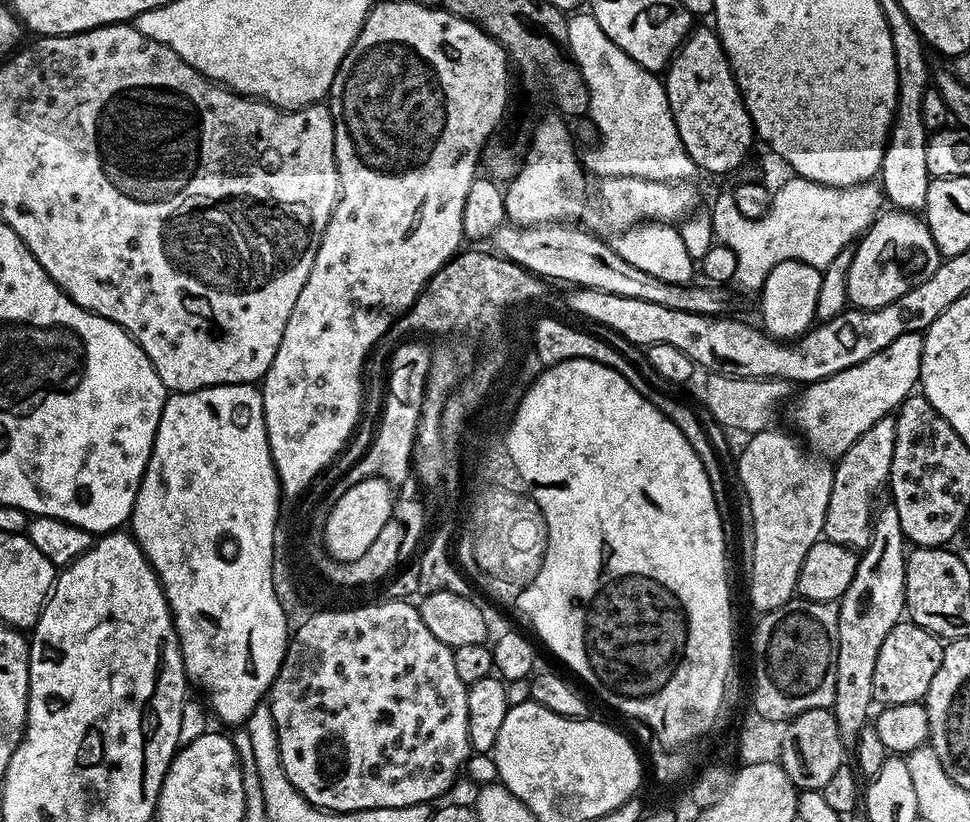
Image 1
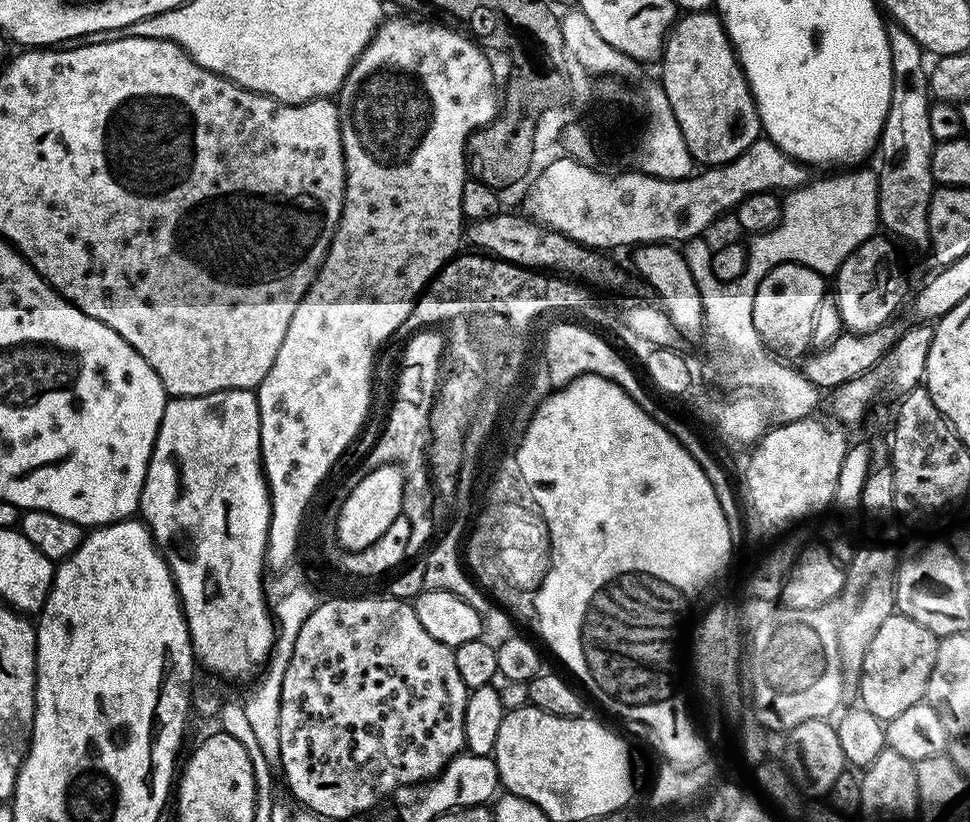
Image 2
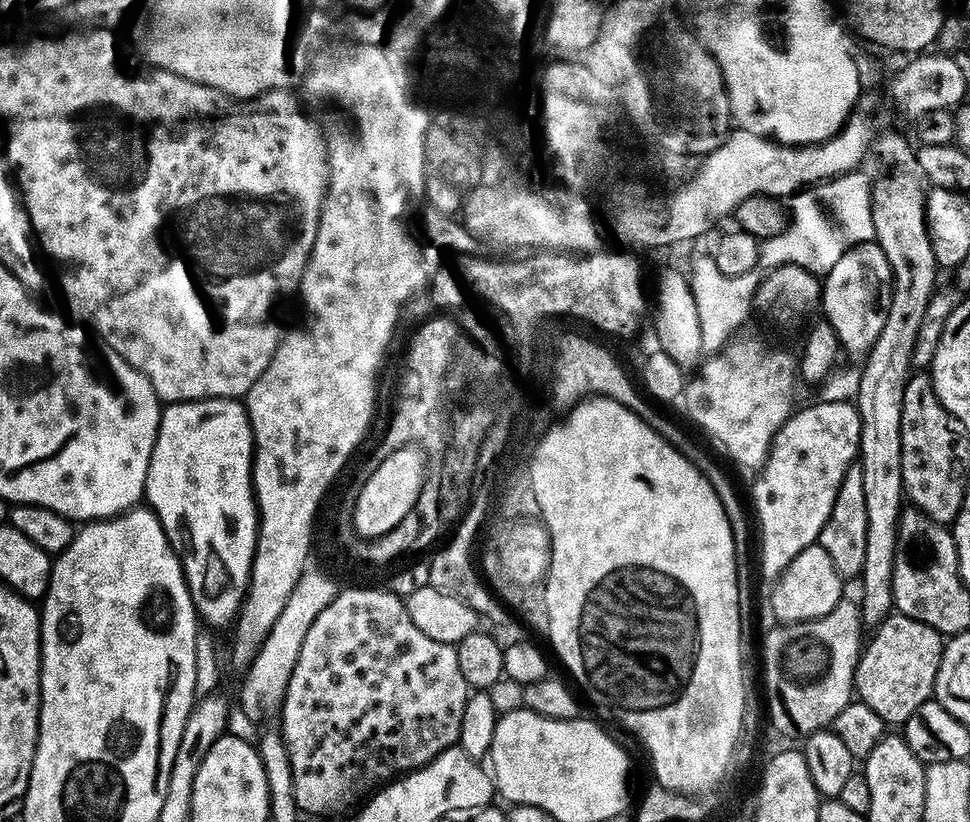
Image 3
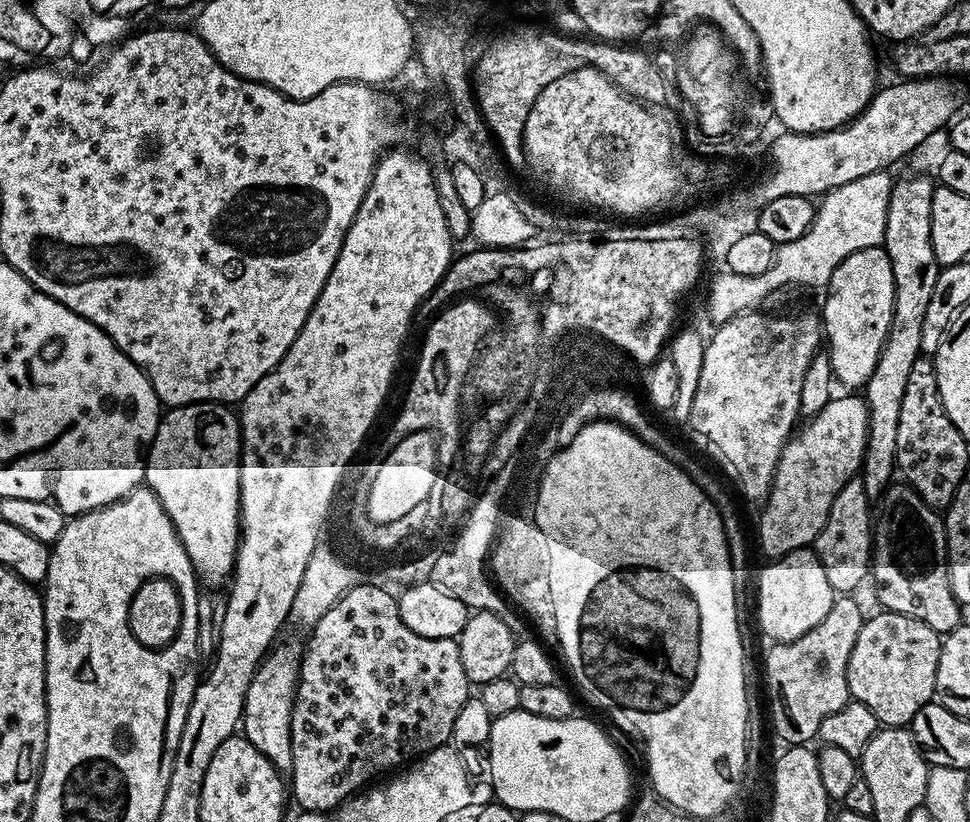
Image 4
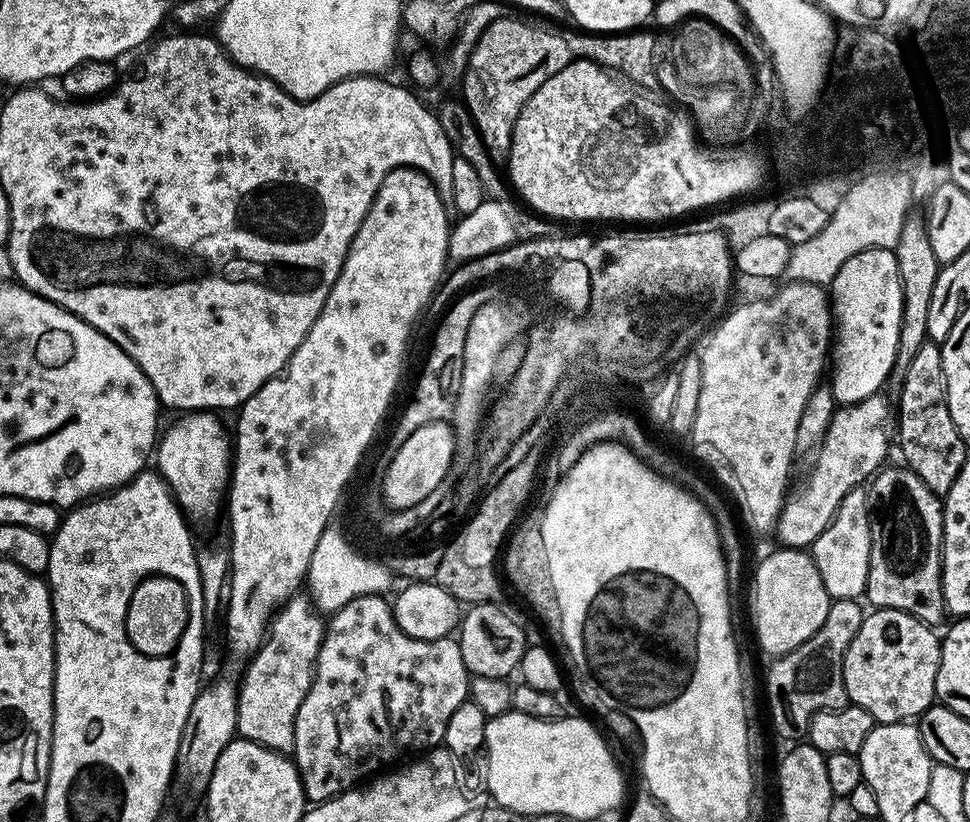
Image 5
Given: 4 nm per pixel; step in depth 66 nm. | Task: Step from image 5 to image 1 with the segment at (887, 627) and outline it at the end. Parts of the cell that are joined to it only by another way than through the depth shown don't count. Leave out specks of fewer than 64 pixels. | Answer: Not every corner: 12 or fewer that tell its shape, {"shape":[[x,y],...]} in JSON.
{"shape":[[911,622],[886,634],[873,701],[921,703],[945,641]]}

